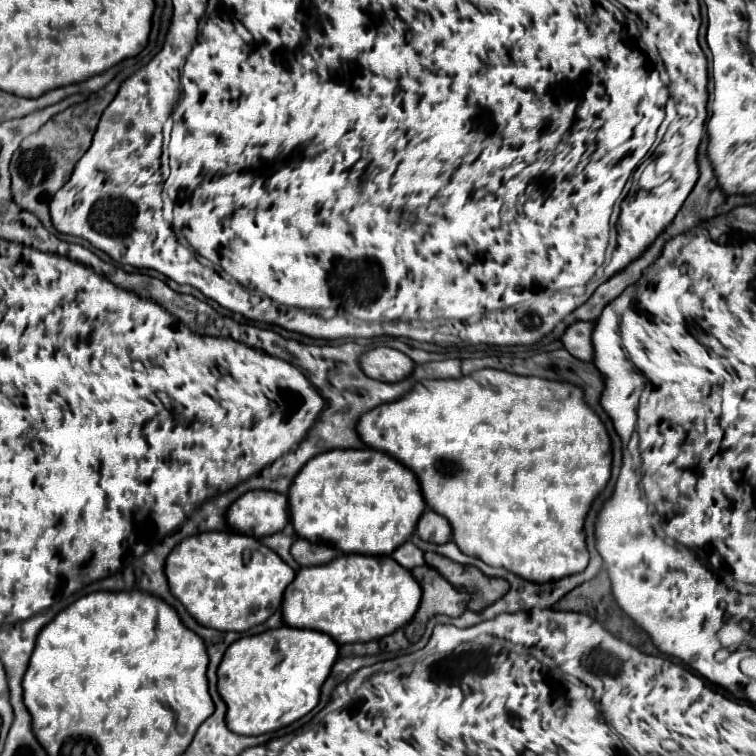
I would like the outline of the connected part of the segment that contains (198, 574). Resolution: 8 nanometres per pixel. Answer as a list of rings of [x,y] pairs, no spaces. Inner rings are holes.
[[[202,532],[184,538],[166,558],[166,580],[170,592],[184,604],[188,614],[202,626],[214,630],[244,632],[268,620],[282,604],[282,594],[294,578],[294,570],[258,538],[236,532]]]

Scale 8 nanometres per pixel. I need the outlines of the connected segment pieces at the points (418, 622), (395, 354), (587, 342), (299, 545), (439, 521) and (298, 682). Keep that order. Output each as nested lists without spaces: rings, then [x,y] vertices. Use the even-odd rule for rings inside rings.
[[[432,566],[414,568],[412,574],[414,574],[414,580],[418,580],[418,584],[422,586],[422,602],[418,612],[410,620],[410,624],[404,628],[404,632],[410,642],[416,642],[424,634],[426,622],[432,614],[436,612],[448,614],[448,616],[462,614],[462,610],[466,608],[468,594],[450,586],[450,582],[442,578],[438,570],[434,570]]]
[[[394,348],[368,350],[360,358],[360,366],[368,378],[378,378],[382,382],[398,382],[398,378],[406,378],[406,374],[414,370],[414,362]]]
[[[574,322],[560,338],[564,348],[570,350],[574,358],[582,358],[582,362],[592,362],[592,328],[592,322]]]
[[[296,538],[296,542],[290,548],[292,558],[300,566],[316,566],[316,564],[326,564],[338,556],[338,552],[332,546],[326,544],[312,544],[304,538]]]
[[[426,510],[422,514],[422,518],[418,520],[418,526],[416,526],[416,532],[422,540],[428,540],[428,542],[434,542],[434,544],[444,544],[450,540],[450,524],[446,522],[446,518],[442,518],[440,514],[432,512],[432,510]]]
[[[280,626],[232,642],[218,666],[218,692],[226,702],[226,724],[236,734],[260,736],[306,716],[320,698],[320,686],[338,658],[338,644],[316,630]]]

